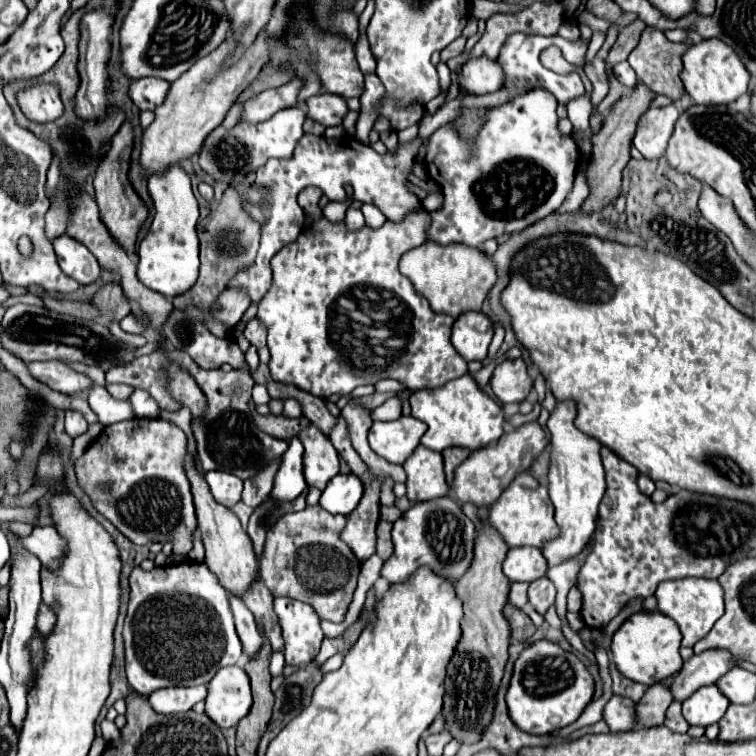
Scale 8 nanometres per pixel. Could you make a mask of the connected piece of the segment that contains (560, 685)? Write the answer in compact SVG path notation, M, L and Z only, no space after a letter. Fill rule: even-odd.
M534 641L514 663L510 687L506 691L506 705L512 723L532 735L548 735L574 723L584 707L592 701L594 679L586 665L572 653L564 651L552 641Z

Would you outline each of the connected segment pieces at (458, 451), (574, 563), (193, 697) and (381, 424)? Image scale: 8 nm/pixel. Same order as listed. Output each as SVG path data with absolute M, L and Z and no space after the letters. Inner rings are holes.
M448 447L448 449L444 449L444 451L442 451L442 455L444 455L446 481L452 485L452 481L454 481L454 469L456 469L460 463L464 463L464 461L468 459L470 451L468 451L468 449L464 449L464 447Z
M584 549L578 557L568 559L564 563L548 569L548 579L554 583L554 587L558 591L558 595L556 595L556 611L564 621L566 621L566 595L576 585L574 579L578 575L578 569L580 569L586 553L588 553L588 549Z
M206 685L200 687L168 687L150 695L150 705L156 713L174 715L194 707L194 703L206 699Z
M400 417L396 421L374 421L368 433L370 447L388 459L402 465L412 451L420 445L420 437L426 431L426 423L416 417Z

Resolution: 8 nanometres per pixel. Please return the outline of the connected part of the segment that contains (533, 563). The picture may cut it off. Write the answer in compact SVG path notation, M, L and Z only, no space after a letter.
M516 547L508 551L504 561L504 575L510 581L536 581L546 575L548 563L540 549L536 547Z

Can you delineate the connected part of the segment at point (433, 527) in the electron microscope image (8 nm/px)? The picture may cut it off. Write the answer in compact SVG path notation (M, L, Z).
M450 497L414 503L394 523L394 529L392 529L394 555L388 561L384 561L380 575L390 583L402 583L420 565L428 565L442 577L458 581L460 575L464 575L464 571L468 569L468 563L472 561L474 537L476 537L474 523L462 513L460 505Z

